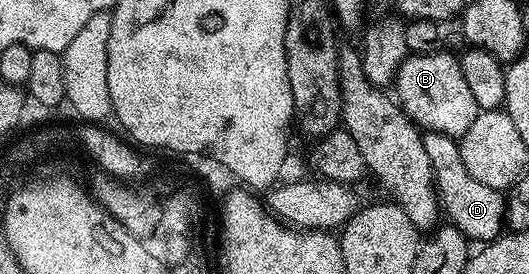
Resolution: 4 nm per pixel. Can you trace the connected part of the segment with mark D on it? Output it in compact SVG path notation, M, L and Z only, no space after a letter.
M430 130L422 133L421 140L431 162L433 185L436 187L440 209L448 225L459 228L459 232L463 232L463 236L473 244L493 242L501 237L503 227L506 225L506 195L495 188L487 188L487 184L479 184L479 180L475 180L475 176L467 172L467 168L463 165L458 139L443 132Z

